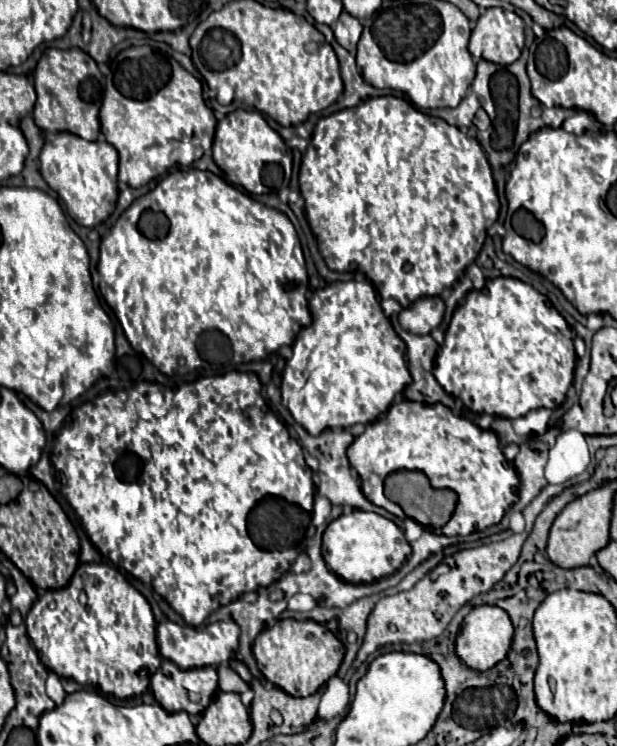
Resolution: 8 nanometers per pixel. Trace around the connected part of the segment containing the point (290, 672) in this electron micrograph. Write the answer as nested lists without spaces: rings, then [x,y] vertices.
[[[290,618],[278,620],[272,628],[258,634],[252,650],[258,662],[258,670],[266,676],[266,680],[276,684],[290,696],[314,694],[328,682],[328,678],[336,674],[344,656],[342,642],[330,630],[324,630],[324,626],[316,624],[314,620],[298,622]]]

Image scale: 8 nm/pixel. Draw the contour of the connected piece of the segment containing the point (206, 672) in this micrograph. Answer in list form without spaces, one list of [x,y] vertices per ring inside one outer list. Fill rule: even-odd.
[[[162,660],[162,666],[152,676],[150,682],[156,702],[166,712],[188,712],[188,714],[200,714],[208,702],[212,700],[216,688],[218,688],[218,674],[214,668],[192,668],[182,670],[170,660]],[[188,692],[202,694],[202,700],[198,704],[192,704],[188,700]],[[164,694],[166,694],[166,706],[164,706]],[[180,704],[180,706],[178,706]]]

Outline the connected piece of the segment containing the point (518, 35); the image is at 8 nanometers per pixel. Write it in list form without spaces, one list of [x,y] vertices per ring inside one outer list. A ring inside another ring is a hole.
[[[488,8],[478,18],[468,44],[468,50],[474,58],[484,58],[488,62],[502,64],[502,66],[518,60],[522,48],[524,48],[524,22],[516,12],[506,12],[502,8]]]

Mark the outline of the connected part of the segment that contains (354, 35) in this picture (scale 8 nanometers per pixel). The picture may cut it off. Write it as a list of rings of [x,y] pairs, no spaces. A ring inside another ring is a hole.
[[[346,10],[338,18],[338,24],[334,24],[334,36],[340,46],[344,46],[350,54],[356,54],[356,44],[362,34],[362,24],[350,16]]]

